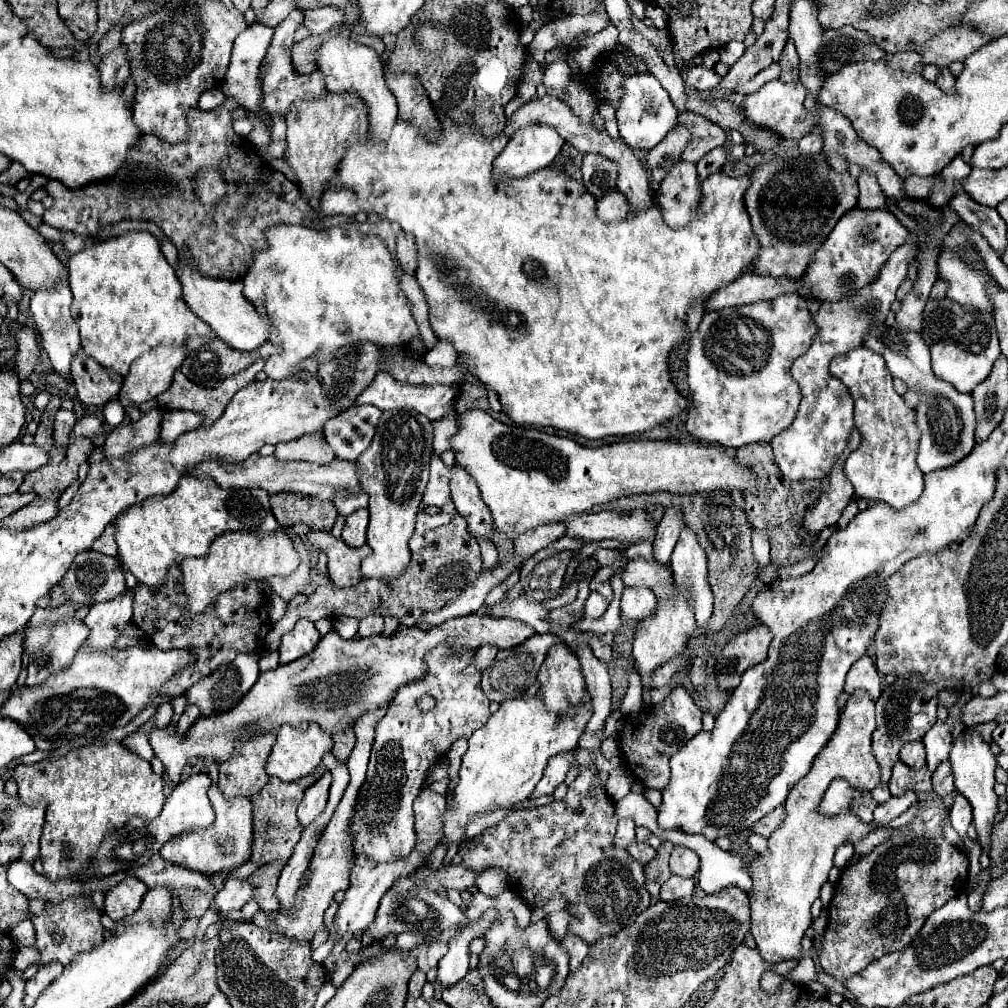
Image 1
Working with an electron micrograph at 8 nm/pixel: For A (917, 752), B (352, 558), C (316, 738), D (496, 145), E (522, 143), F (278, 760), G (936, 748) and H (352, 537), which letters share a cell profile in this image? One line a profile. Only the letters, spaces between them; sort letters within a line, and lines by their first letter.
A
B
C F
D
E
G
H

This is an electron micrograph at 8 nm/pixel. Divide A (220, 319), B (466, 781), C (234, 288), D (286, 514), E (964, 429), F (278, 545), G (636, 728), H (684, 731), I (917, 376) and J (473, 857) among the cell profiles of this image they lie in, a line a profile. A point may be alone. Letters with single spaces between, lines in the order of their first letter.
A C
B
D
E I
F
G H
J

